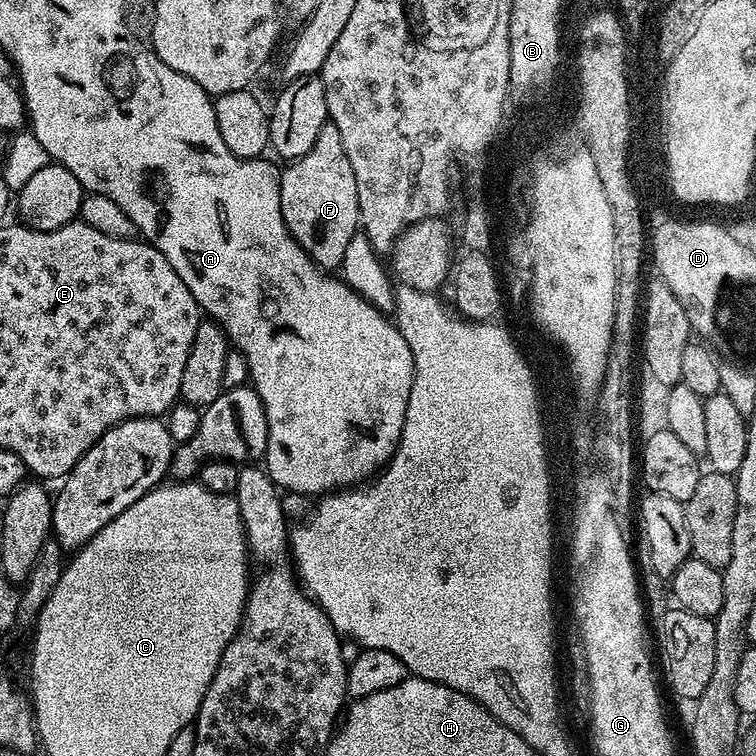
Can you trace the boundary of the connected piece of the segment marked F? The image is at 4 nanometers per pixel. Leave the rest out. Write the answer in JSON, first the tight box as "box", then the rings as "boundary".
{"box":[280,122,360,269],"boundary":[[[331,122],[324,124],[314,146],[281,171],[280,201],[284,225],[317,268],[339,269],[342,254],[346,254],[346,245],[360,228],[360,207],[354,170],[350,167],[350,158],[346,158],[338,126]]]}

